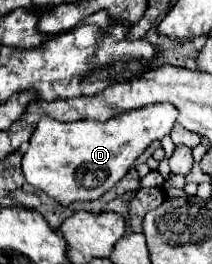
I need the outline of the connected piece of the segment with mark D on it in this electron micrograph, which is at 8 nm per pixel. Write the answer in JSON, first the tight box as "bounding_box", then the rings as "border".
{"bounding_box":[23,104,179,206],"border":[[[153,104],[153,106],[133,110],[133,112],[125,112],[117,118],[111,118],[109,122],[95,122],[95,120],[61,122],[61,120],[43,118],[37,130],[33,132],[29,146],[23,154],[23,174],[31,186],[43,190],[45,194],[55,198],[63,206],[69,206],[75,200],[95,200],[103,196],[109,188],[113,188],[127,174],[133,162],[143,154],[143,150],[153,140],[161,140],[163,136],[171,132],[179,116],[177,112],[179,110],[171,104]]]}

